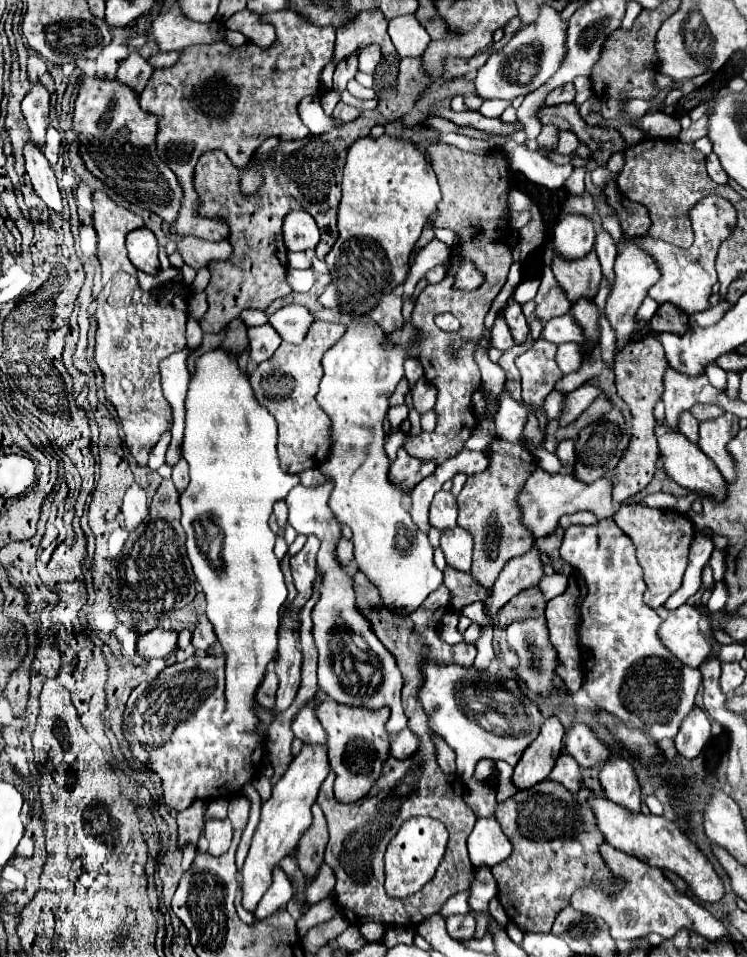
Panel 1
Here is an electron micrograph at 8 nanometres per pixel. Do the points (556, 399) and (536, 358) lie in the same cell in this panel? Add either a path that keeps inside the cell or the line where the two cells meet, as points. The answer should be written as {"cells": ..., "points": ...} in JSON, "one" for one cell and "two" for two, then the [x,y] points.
{"cells":"two","points":[[549,419],[546,416],[543,403],[545,397],[549,393],[551,393],[551,391],[554,388]]}

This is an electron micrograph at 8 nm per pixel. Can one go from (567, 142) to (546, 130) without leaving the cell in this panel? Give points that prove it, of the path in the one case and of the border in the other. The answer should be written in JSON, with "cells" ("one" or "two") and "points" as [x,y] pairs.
{"cells":"two","points":[[544,149],[553,149],[553,147],[557,145],[557,135],[559,135],[559,131],[561,130]]}

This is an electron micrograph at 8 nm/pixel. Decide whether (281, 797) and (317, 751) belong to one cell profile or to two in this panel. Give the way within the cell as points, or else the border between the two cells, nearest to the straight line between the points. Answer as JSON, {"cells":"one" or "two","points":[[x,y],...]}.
{"cells":"one","points":[[309,779]]}

